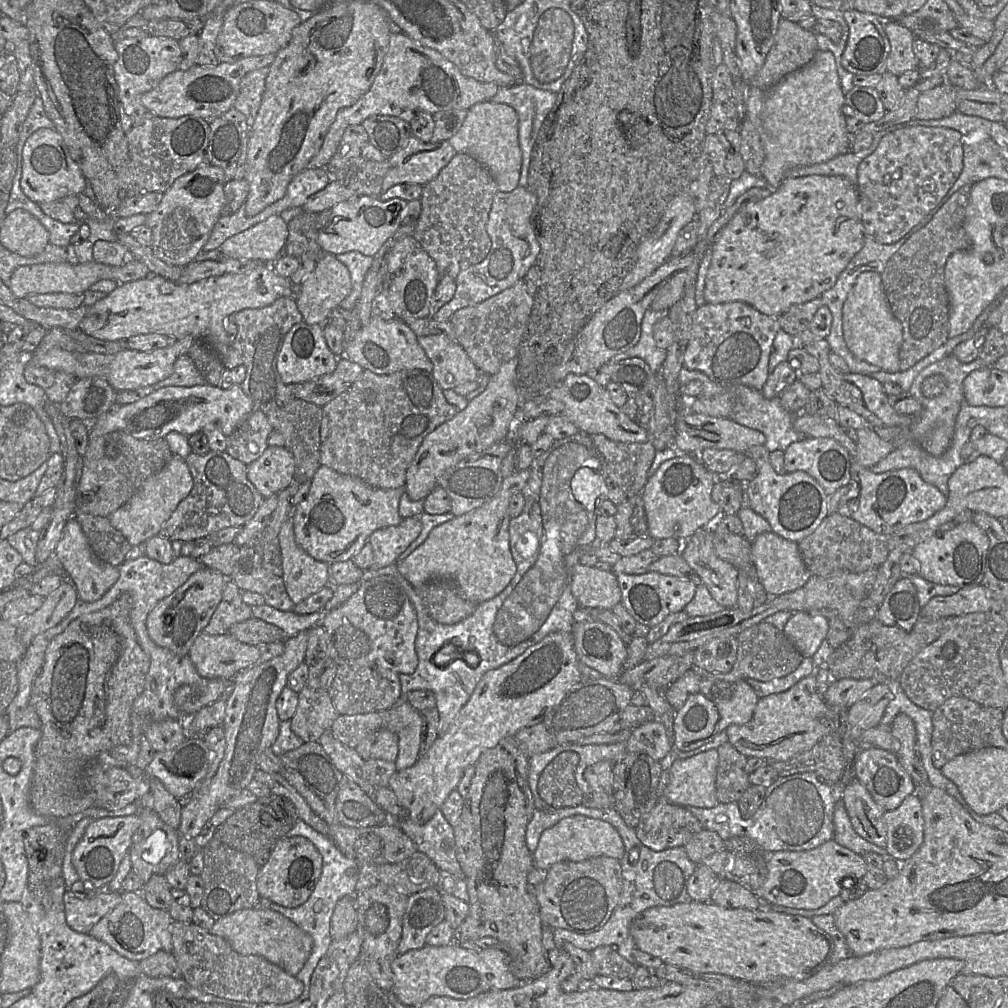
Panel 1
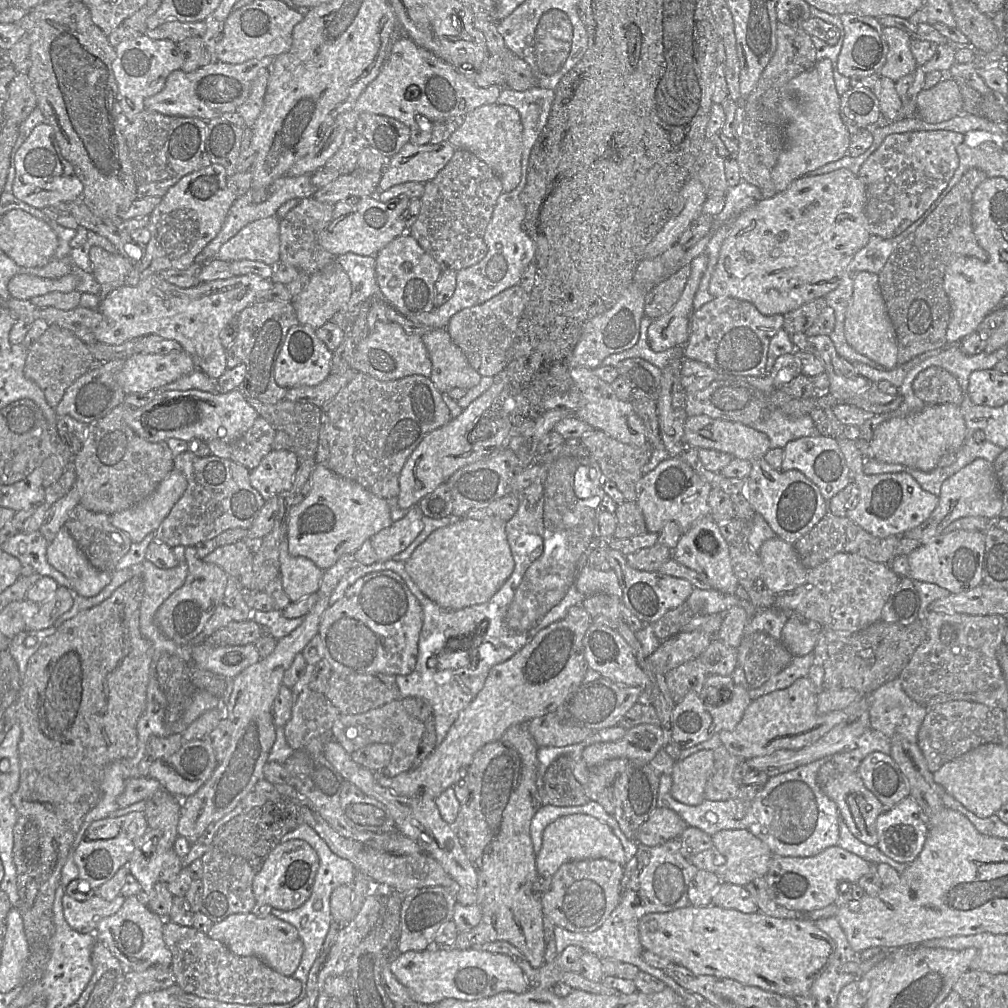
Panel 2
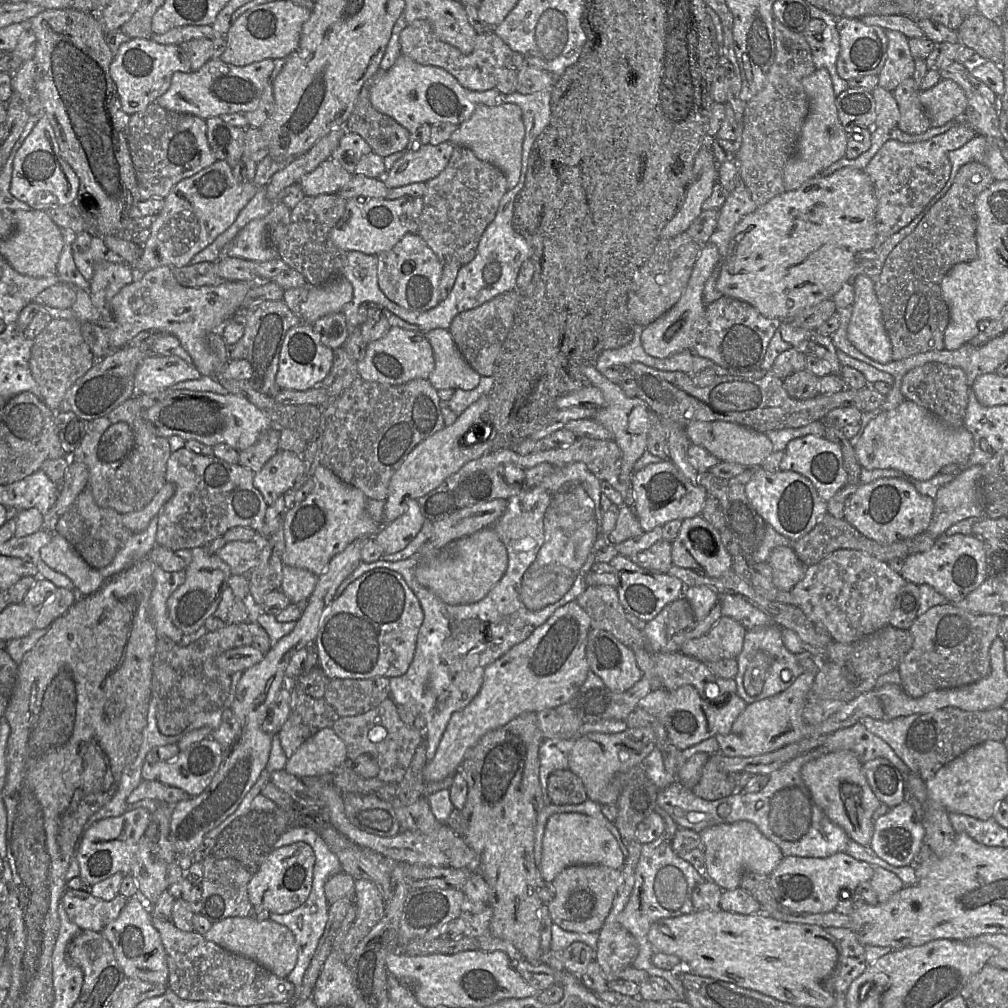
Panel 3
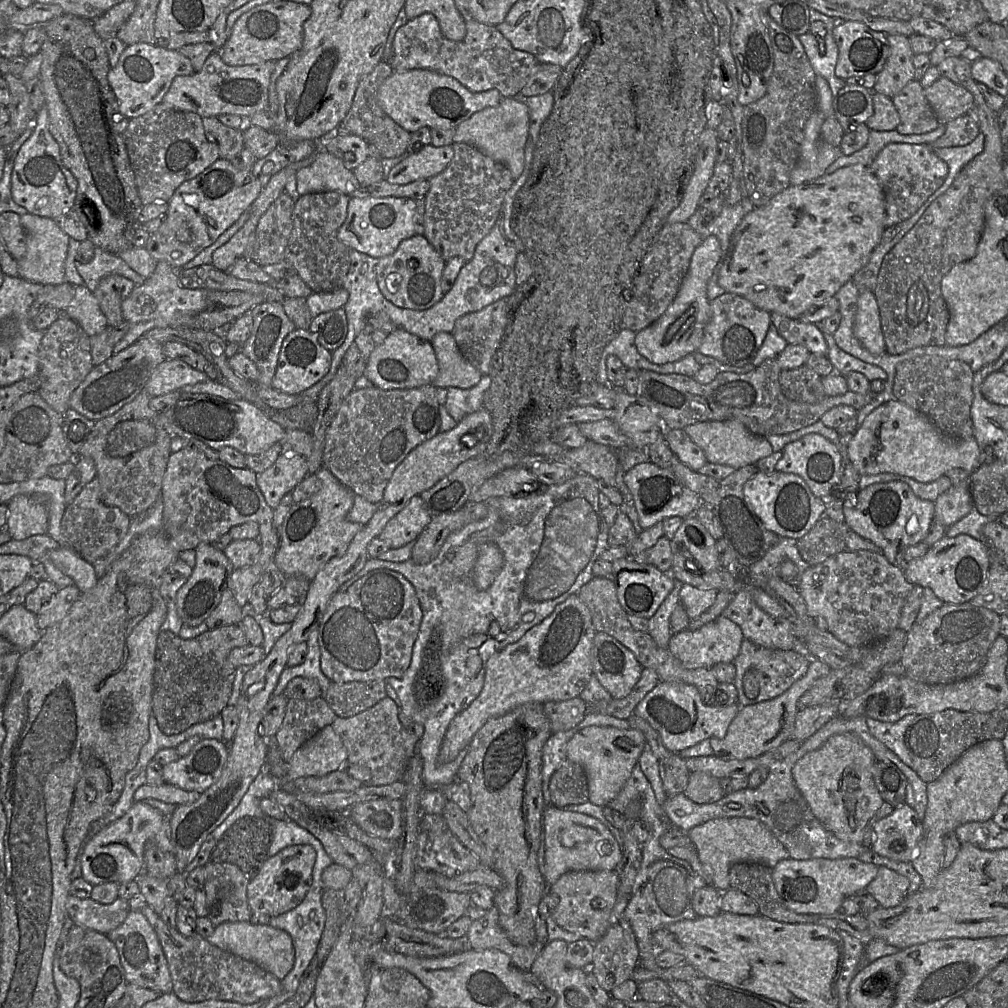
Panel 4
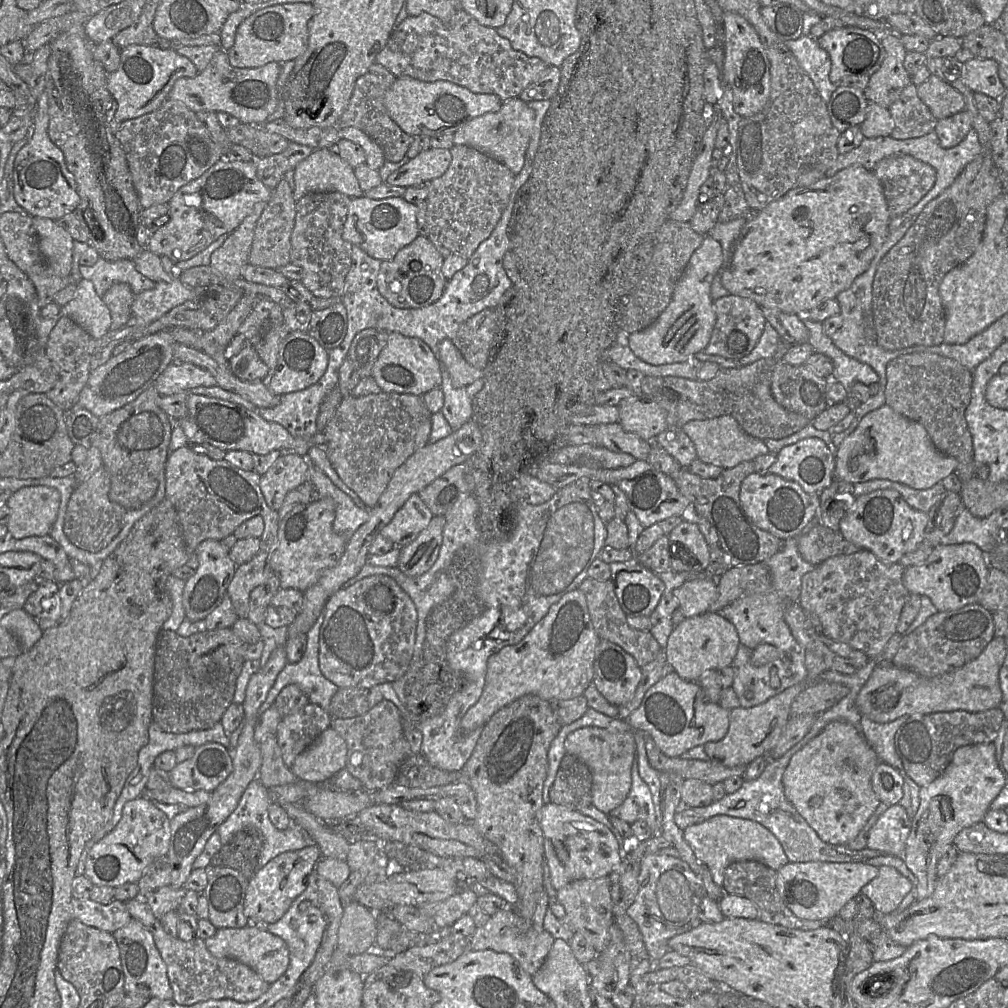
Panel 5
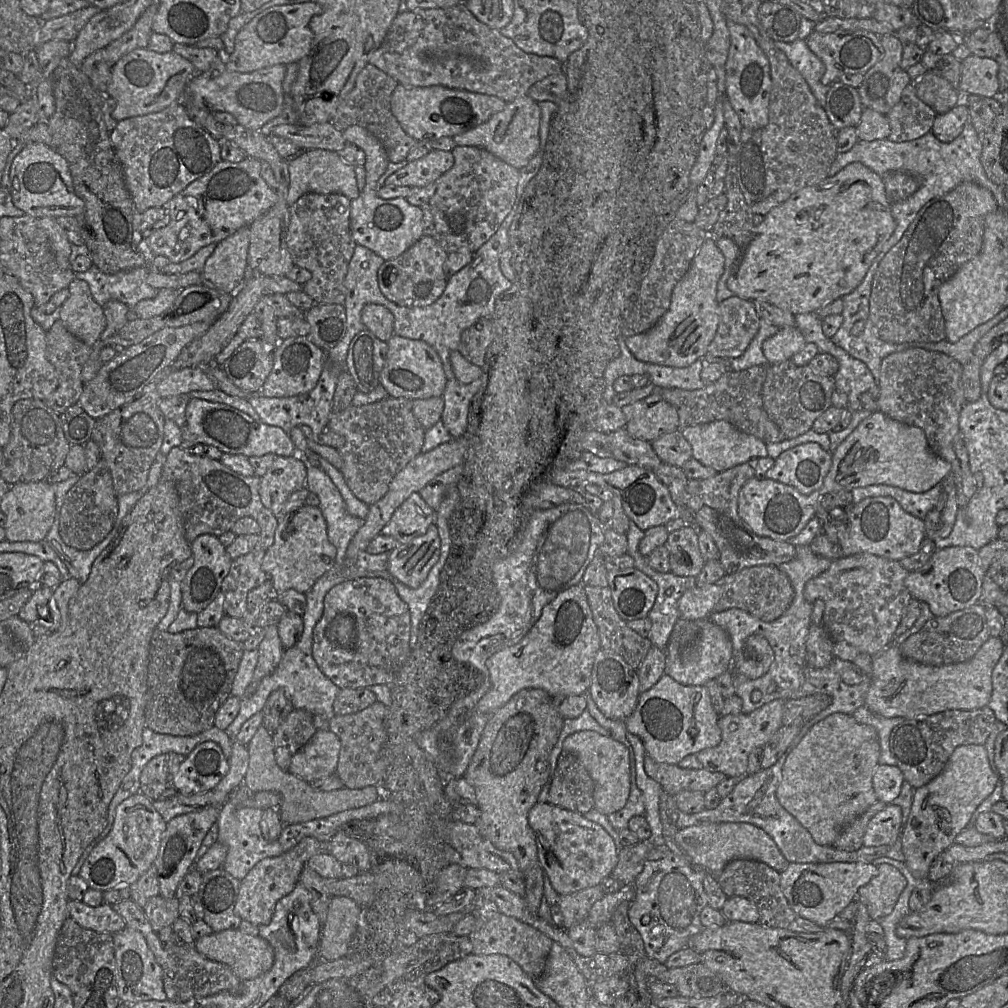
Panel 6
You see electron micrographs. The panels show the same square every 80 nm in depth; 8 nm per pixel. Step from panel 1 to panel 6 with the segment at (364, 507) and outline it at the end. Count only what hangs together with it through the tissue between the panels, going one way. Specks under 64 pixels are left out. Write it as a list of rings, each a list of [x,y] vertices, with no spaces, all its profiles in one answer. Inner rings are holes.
[[[303,505],[289,513],[282,513],[278,517],[278,527],[275,532],[274,543],[266,552],[262,561],[262,570],[272,581],[276,596],[282,595],[288,589],[306,593],[316,581],[335,567],[337,550],[328,539],[327,524],[319,507]]]

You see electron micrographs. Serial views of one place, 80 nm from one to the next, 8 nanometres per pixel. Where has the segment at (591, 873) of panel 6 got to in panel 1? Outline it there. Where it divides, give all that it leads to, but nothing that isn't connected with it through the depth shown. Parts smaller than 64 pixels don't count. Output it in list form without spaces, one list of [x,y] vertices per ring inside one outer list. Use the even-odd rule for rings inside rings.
[[[577,814],[561,819],[542,832],[538,847],[533,852],[533,861],[536,867],[548,870],[553,864],[561,861],[580,862],[599,856],[620,861],[624,853],[623,840],[614,826],[598,818]]]

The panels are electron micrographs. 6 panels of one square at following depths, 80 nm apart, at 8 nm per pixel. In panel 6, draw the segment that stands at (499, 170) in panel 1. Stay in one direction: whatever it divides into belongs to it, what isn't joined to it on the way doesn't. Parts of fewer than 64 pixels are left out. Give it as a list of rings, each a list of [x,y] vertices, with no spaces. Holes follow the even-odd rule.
[[[528,95],[506,102],[505,108],[486,122],[453,138],[456,146],[483,148],[516,169],[525,167],[539,150],[540,109]]]

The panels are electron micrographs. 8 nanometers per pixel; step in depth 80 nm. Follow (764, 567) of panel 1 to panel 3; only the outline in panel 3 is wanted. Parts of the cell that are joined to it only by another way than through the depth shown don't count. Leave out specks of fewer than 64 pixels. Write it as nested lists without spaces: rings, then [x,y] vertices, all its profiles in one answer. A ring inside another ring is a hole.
[[[775,547],[768,558],[771,567],[773,584],[783,591],[790,591],[805,574],[805,568],[797,558],[792,547]]]

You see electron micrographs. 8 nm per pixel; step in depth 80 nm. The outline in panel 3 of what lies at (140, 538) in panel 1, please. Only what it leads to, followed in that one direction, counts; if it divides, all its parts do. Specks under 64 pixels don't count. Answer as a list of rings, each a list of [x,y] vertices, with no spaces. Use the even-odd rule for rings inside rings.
[[[165,482],[152,500],[141,510],[121,514],[123,525],[132,533],[145,530],[152,518],[158,515],[164,504],[175,493],[175,485]]]

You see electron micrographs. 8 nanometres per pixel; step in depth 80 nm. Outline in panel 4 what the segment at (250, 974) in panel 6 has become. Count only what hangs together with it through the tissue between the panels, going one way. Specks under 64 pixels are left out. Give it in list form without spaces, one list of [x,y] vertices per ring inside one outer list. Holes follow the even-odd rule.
[[[225,922],[215,927],[211,936],[206,938],[218,948],[252,961],[282,980],[293,968],[295,950],[291,936],[284,930],[270,925],[244,922]]]

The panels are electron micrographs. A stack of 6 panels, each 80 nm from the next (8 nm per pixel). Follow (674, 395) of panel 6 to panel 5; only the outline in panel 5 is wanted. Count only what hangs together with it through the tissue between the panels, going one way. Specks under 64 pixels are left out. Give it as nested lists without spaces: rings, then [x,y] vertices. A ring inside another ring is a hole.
[[[763,358],[741,368],[733,368],[733,369],[720,368],[717,375],[709,381],[700,381],[698,379],[690,380],[690,379],[675,377],[675,376],[667,376],[667,377],[645,376],[641,384],[641,392],[645,395],[651,396],[666,411],[666,420],[668,423],[668,427],[681,428],[683,425],[685,425],[686,423],[690,421],[717,418],[720,416],[728,415],[734,418],[739,424],[739,426],[741,427],[741,429],[747,434],[749,434],[750,436],[758,438],[763,441],[767,439],[778,440],[778,439],[786,438],[788,436],[793,435],[794,433],[806,427],[811,422],[808,418],[806,418],[805,416],[801,414],[786,410],[785,408],[780,406],[773,398],[772,393],[771,393],[771,378],[772,378],[772,373],[774,371],[774,368],[777,362],[782,362],[782,361],[777,361],[774,358]]]

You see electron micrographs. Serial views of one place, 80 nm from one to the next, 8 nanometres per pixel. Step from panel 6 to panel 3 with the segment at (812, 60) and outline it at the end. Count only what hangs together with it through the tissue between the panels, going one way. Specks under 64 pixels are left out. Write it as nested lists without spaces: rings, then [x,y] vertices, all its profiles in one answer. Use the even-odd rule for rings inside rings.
[[[809,5],[809,8],[811,18],[824,21],[826,28],[821,35],[813,35],[806,31],[801,33],[809,44],[815,68],[825,68],[828,70],[834,94],[838,96],[849,88],[847,81],[839,77],[836,69],[836,63],[840,51],[840,40],[836,24],[840,18],[837,18],[814,5]]]

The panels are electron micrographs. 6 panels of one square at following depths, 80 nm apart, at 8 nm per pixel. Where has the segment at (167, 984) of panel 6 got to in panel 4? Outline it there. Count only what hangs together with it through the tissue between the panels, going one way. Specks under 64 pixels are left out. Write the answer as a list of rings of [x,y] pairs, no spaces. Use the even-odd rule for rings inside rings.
[[[141,899],[134,902],[134,908],[147,918],[156,932],[167,960],[173,992],[180,1000],[187,1003],[223,1000],[253,1004],[272,998],[281,992],[281,980],[258,964],[218,948],[197,933],[183,936],[176,927],[168,926]]]

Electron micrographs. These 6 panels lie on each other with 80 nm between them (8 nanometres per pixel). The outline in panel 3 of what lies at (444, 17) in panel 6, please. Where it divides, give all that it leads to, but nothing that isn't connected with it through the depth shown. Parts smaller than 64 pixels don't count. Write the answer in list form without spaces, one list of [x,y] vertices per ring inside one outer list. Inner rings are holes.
[[[415,20],[408,24],[399,35],[401,54],[423,65],[443,68],[458,83],[472,91],[496,89],[501,96],[516,91],[518,74],[526,65],[524,57],[511,50],[493,31],[477,34],[475,46],[470,54],[463,54],[456,47],[437,39],[426,20]]]

